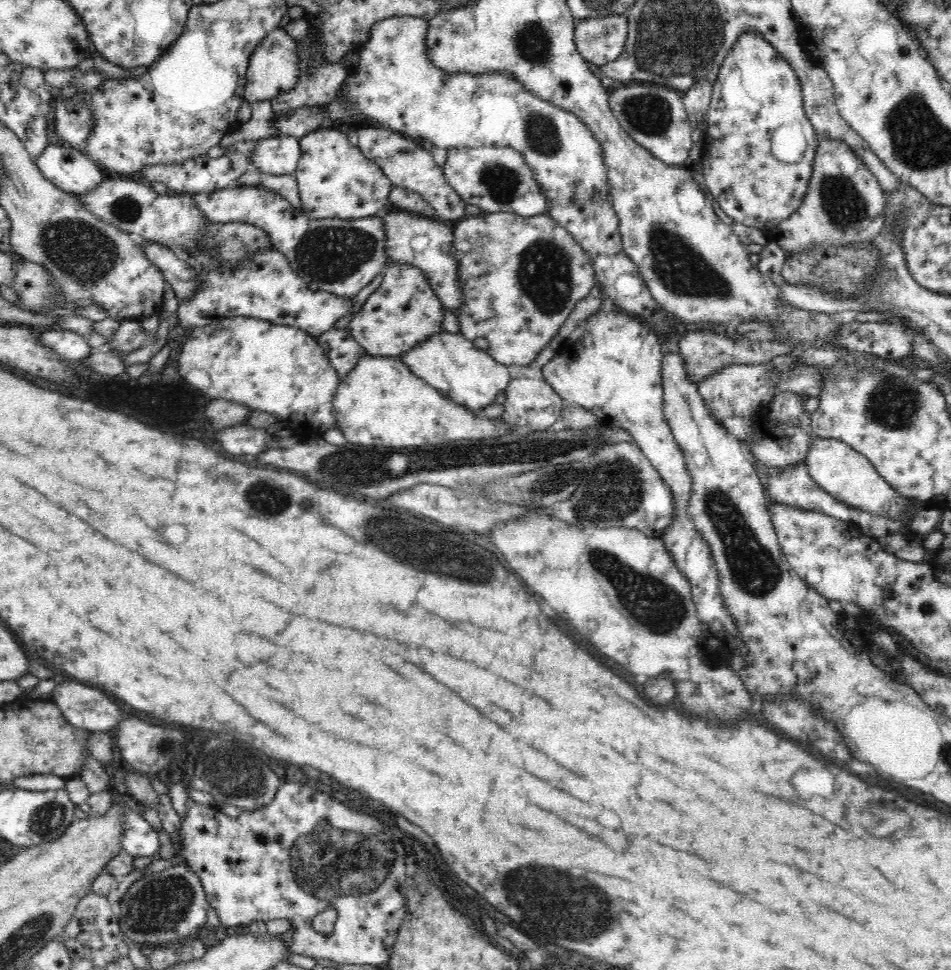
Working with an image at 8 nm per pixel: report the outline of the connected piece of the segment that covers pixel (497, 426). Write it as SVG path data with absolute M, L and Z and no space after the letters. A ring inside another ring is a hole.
M366 354L356 360L356 366L348 376L340 378L340 385L334 400L337 428L340 429L348 443L368 446L385 446L394 449L411 449L428 444L442 444L446 440L489 439L514 431L500 418L488 420L478 418L470 410L442 397L438 390L424 383L399 357L372 356Z

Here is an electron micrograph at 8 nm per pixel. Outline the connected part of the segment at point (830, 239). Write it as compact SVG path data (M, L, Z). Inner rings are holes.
M820 138L806 196L800 208L768 234L769 240L776 241L788 256L802 254L814 246L864 244L874 240L886 225L885 209L885 192L858 155L841 140Z

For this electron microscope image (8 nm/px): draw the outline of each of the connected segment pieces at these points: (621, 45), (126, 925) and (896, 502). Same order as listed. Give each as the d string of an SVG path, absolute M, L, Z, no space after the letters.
M626 15L576 20L574 38L578 53L591 67L604 66L624 53L628 37Z
M188 865L174 866L137 880L117 905L123 936L142 946L174 944L192 937L207 924L209 903L204 887Z
M812 434L810 444L811 448L805 461L808 472L816 484L832 497L850 505L850 507L856 507L862 511L874 513L874 515L885 516L885 518L904 518L904 511L906 513L917 511L918 508L910 503L912 498L898 494L878 474L874 465L848 444L835 438L820 438L815 434Z

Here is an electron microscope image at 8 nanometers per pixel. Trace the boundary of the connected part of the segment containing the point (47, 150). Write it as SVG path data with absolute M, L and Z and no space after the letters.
M49 144L35 158L44 178L66 193L83 195L107 179L106 171L96 166L83 151Z

